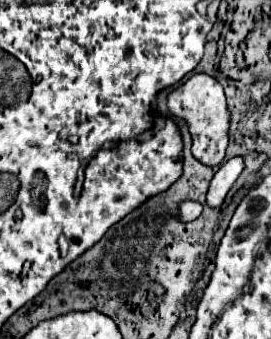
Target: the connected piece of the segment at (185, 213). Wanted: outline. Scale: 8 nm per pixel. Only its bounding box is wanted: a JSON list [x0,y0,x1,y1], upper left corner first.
[177,201,203,223]

